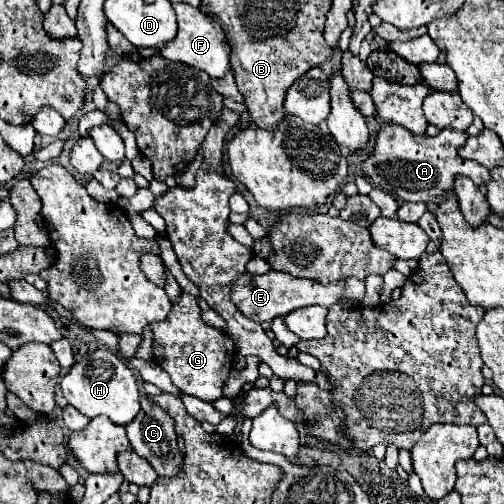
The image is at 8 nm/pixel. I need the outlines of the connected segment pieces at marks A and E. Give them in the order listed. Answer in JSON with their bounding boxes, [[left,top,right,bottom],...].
[[362,125,490,203],[232,271,364,323]]

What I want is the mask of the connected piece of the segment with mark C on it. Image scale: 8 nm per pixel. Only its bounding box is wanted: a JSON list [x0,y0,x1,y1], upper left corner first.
[126,395,184,477]

